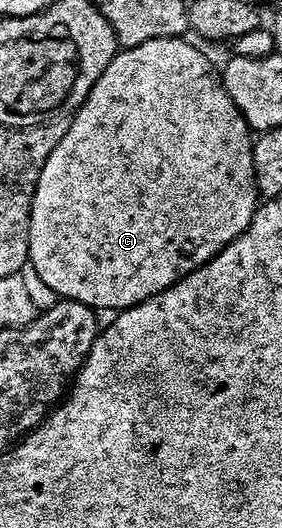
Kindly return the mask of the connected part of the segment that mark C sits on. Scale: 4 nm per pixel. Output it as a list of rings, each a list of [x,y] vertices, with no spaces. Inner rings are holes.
[[[157,37],[141,45],[116,50],[113,61],[105,65],[105,73],[97,77],[85,101],[70,116],[65,137],[61,137],[61,145],[57,145],[57,149],[49,153],[49,161],[45,161],[45,169],[41,169],[41,177],[37,181],[37,189],[31,202],[29,262],[37,269],[41,281],[45,281],[45,285],[49,285],[49,289],[53,289],[59,299],[81,301],[100,312],[120,312],[136,307],[141,301],[172,287],[190,271],[196,271],[202,263],[208,263],[214,255],[242,235],[243,230],[251,224],[251,218],[255,216],[257,192],[251,152],[253,132],[237,105],[233,105],[227,90],[223,88],[223,80],[217,67],[185,40],[183,37]]]

